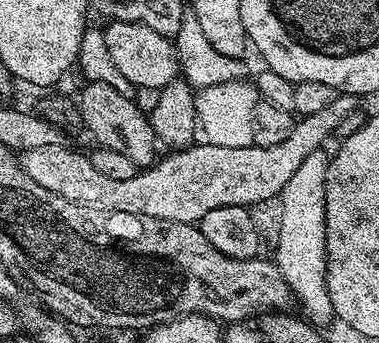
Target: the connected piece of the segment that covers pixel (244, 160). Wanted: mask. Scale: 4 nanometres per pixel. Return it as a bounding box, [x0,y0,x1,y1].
[20,93,359,223]

